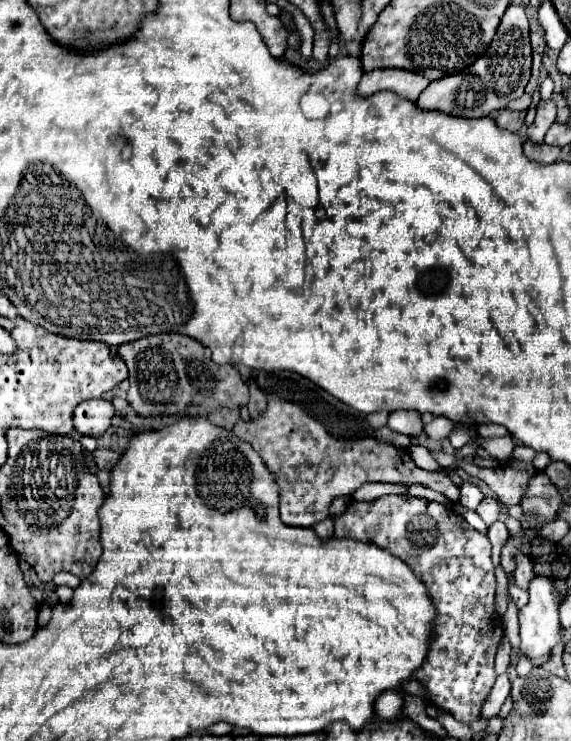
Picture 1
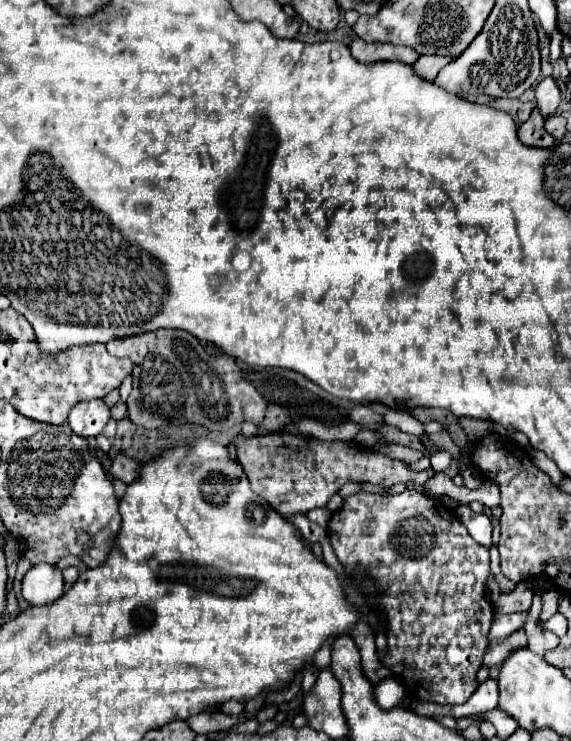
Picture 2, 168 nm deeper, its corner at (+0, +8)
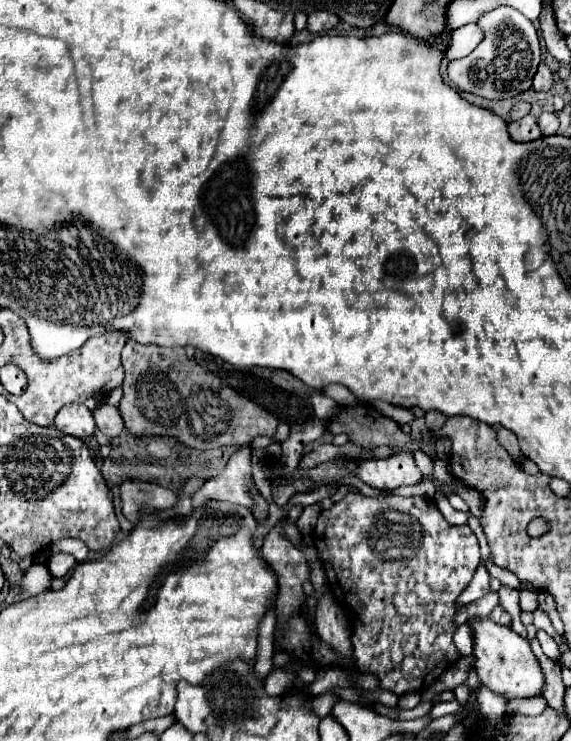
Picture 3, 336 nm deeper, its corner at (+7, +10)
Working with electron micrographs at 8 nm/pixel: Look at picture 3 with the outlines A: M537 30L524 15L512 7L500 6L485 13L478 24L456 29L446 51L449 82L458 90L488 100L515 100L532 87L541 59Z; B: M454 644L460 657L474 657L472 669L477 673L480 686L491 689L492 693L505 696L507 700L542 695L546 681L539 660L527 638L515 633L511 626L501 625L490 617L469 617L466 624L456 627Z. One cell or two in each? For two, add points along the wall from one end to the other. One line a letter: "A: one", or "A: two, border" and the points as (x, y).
A: two, border (478, 24), (483, 31), (482, 40), (465, 56), (449, 61)
B: two, border (466, 623), (472, 632), (472, 655)

